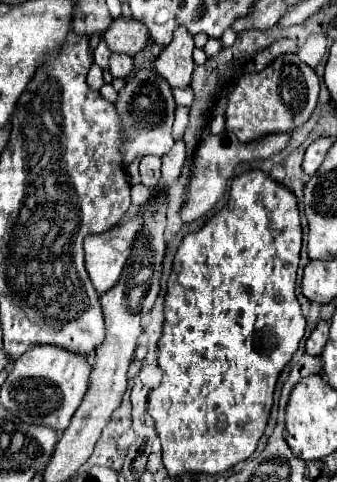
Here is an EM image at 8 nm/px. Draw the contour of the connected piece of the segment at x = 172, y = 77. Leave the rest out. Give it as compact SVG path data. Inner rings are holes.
M177 29L177 33L173 33L173 41L159 53L155 61L155 71L163 79L167 79L171 87L187 87L195 69L193 49L193 35L185 33L185 29Z

